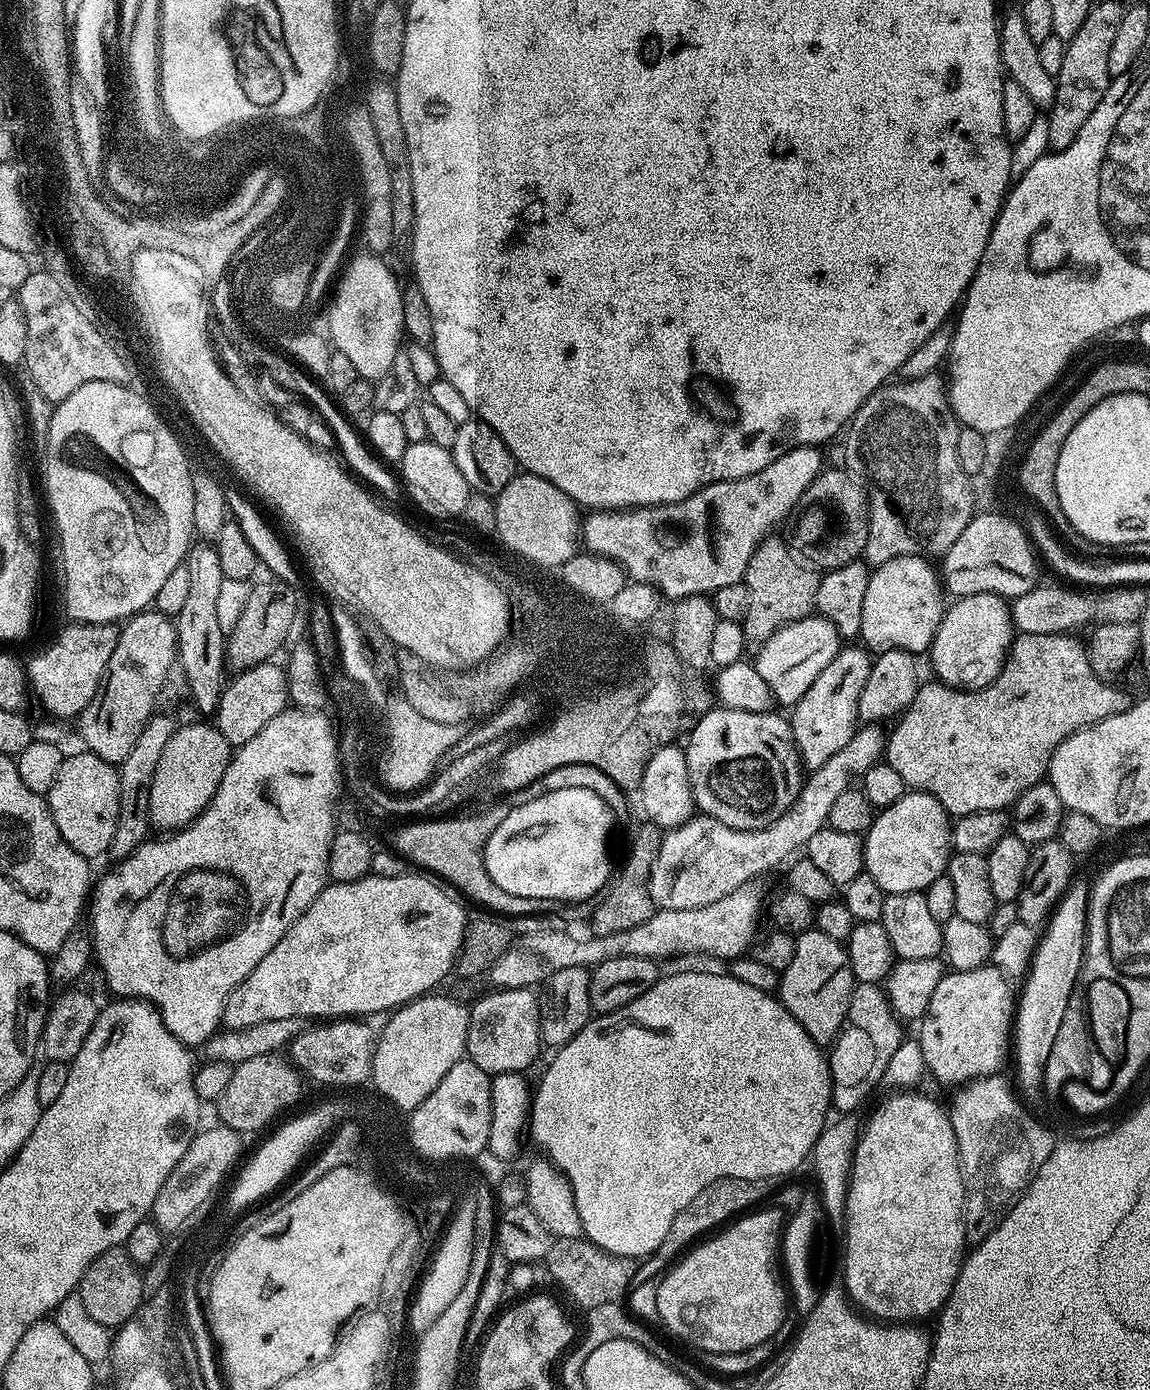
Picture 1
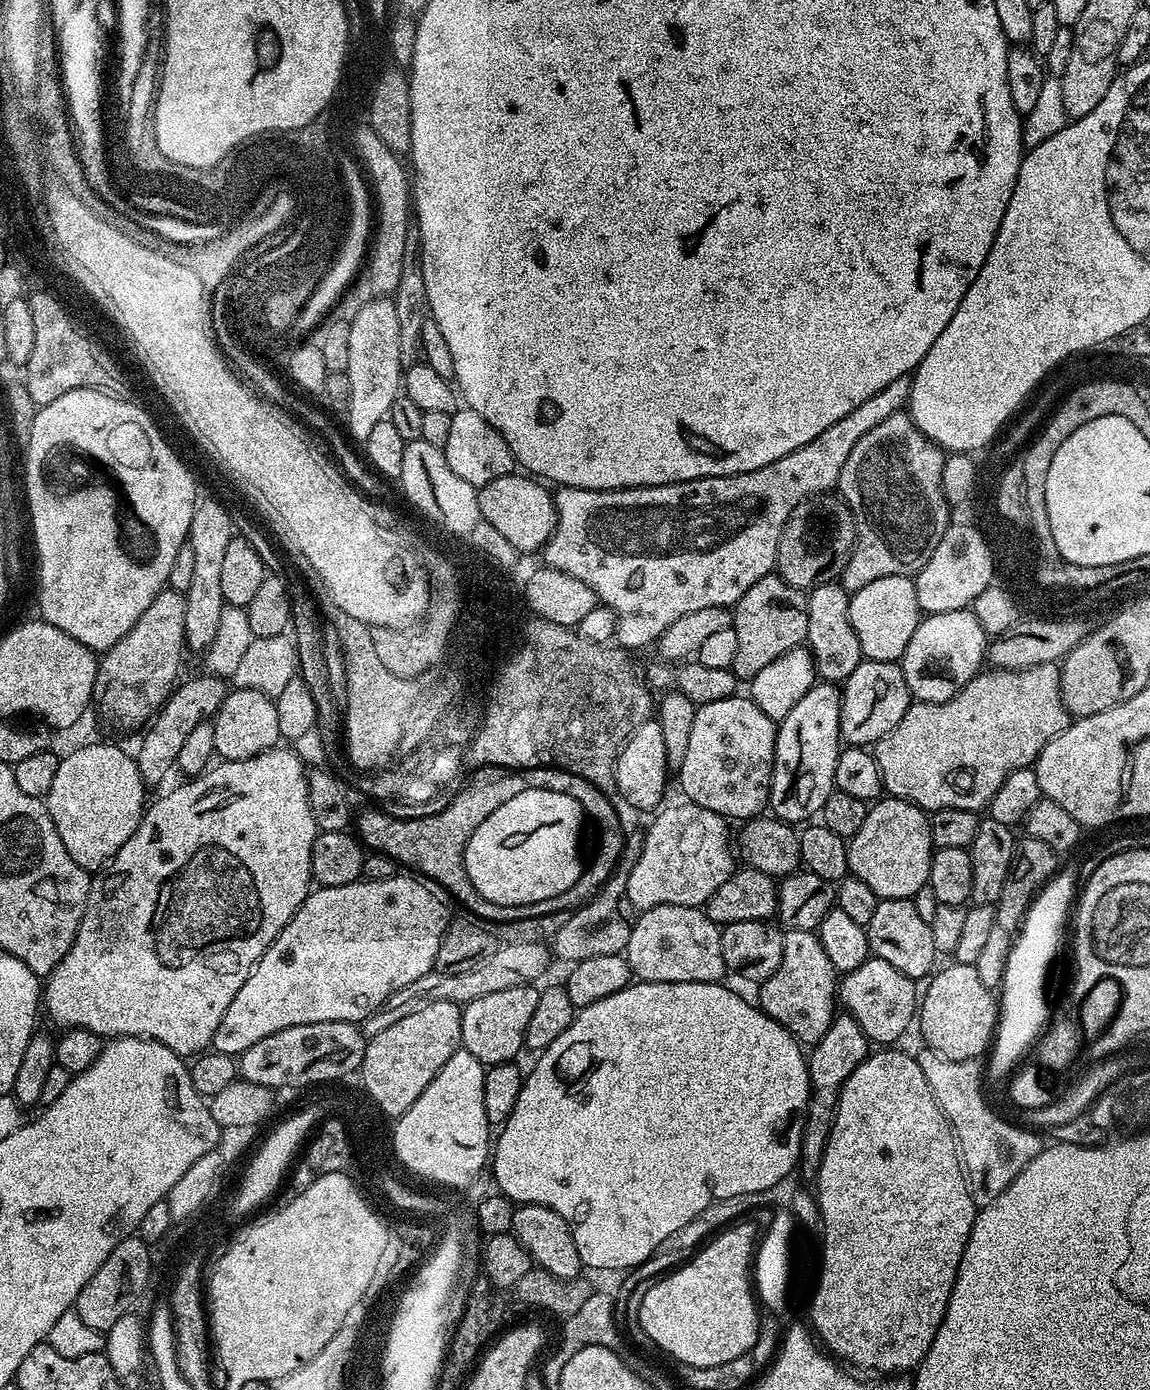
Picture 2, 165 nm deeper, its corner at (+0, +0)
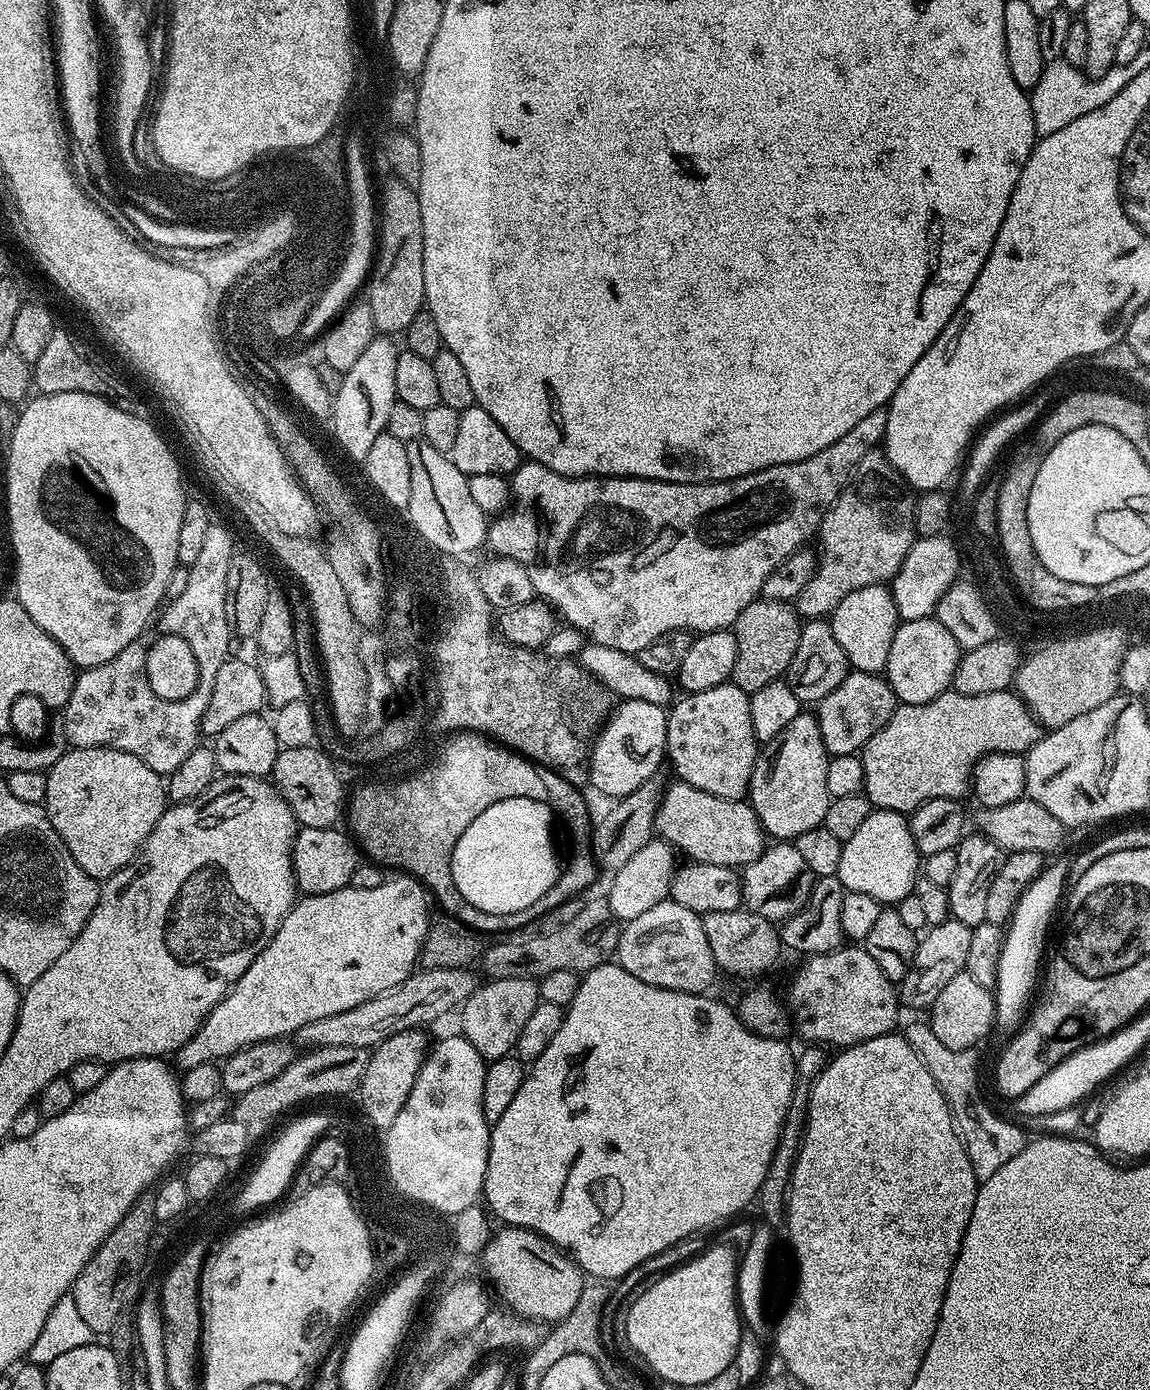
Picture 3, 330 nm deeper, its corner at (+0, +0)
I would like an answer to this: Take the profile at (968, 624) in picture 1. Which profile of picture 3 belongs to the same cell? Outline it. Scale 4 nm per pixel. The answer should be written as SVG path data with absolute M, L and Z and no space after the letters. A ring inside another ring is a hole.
M935 618L905 620L890 642L890 654L884 667L888 685L894 690L900 704L925 704L949 691L954 670L962 655L960 643Z

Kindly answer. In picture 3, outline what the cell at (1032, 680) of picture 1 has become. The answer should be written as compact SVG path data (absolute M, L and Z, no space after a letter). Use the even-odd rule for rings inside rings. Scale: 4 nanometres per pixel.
M949 690L925 704L900 704L888 724L864 743L860 756L864 767L863 795L867 796L873 809L905 814L934 798L960 800L969 795L972 770L982 757L992 752L1027 754L1040 741L1041 735L1040 721L1012 690L973 696Z

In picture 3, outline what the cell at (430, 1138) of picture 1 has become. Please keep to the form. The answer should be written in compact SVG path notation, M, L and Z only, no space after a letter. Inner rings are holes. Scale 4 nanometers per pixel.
M455 1035L448 1036L445 1040L438 1041L437 1044L435 1041L431 1045L428 1055L424 1057L424 1065L420 1067L420 1073L414 1082L414 1090L410 1090L410 1098L406 1098L406 1106L402 1106L402 1110L398 1110L398 1118L394 1118L394 1122L383 1133L382 1145L388 1150L387 1155L391 1161L392 1175L405 1192L411 1193L412 1196L418 1196L421 1200L428 1200L428 1203L432 1203L437 1208L466 1210L467 1207L475 1205L481 1199L484 1190L484 1175L488 1165L490 1125L482 1114L482 1082L486 1082L486 1061L478 1054L478 1050L474 1050L474 1046L470 1046L470 1042L464 1035Z

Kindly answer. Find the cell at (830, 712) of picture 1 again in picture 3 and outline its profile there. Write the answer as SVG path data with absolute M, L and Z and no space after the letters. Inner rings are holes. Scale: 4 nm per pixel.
M811 711L800 715L772 740L763 745L756 757L752 785L748 796L752 809L758 814L760 825L769 837L780 842L792 842L798 834L821 827L826 818L829 795L826 790L826 766L830 759L822 742L819 719Z

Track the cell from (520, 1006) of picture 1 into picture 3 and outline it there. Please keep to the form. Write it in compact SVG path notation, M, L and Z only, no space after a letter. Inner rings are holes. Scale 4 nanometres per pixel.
M532 978L489 979L488 984L481 983L476 993L459 1009L459 1031L478 1050L485 1061L491 1062L509 1055L518 1042L518 1034L522 1034L522 1026L534 1014L534 1010L542 1003L540 986Z

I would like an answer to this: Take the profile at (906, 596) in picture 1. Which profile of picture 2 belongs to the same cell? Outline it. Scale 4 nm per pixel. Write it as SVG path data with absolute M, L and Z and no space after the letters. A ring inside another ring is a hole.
M887 576L878 578L878 582L870 582L862 586L862 590L851 593L850 622L858 634L860 651L869 660L899 661L904 655L906 646L910 646L910 638L914 638L914 630L922 619L916 585L906 576Z

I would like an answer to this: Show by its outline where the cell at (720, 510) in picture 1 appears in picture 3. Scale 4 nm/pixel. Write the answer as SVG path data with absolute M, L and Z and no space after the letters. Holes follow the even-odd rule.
M884 408L874 410L874 414L866 414L866 418L856 423L847 434L842 434L838 442L830 442L826 450L818 450L818 454L810 454L810 458L770 466L766 470L749 476L739 476L733 480L713 480L707 484L668 484L664 480L638 480L627 476L573 478L558 474L541 464L524 462L521 463L520 469L512 473L510 477L514 505L503 518L493 519L489 523L486 544L487 547L493 548L491 551L495 555L509 556L522 562L522 566L526 566L526 574L530 574L530 582L534 582L536 596L555 606L559 615L563 619L565 616L568 619L565 621L571 627L582 629L589 641L602 646L638 654L642 646L650 646L654 638L662 638L662 634L670 630L684 630L693 634L728 630L735 625L738 614L742 614L742 610L746 610L746 606L750 606L750 602L763 593L766 578L770 578L772 571L791 552L805 547L809 543L808 539L811 536L813 539L817 535L825 514L832 508L833 502L840 497L840 493L851 480L858 462L862 462L862 458L866 458L866 454L873 451L883 441L887 417L888 413Z

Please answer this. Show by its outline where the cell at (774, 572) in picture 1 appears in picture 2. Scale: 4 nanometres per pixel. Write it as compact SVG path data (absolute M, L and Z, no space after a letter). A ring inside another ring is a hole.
M769 574L758 578L746 594L734 605L732 627L738 634L738 654L734 654L731 670L737 681L751 682L762 669L770 666L774 658L780 658L790 650L801 647L808 639L808 598L801 589L787 584L778 574Z

